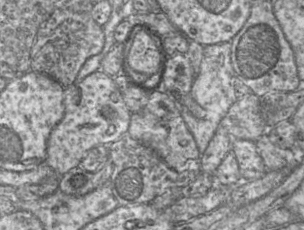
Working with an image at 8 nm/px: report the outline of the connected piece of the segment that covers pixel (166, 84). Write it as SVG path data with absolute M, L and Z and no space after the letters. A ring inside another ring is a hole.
M177 54L168 57L160 92L177 91L181 97L189 95L195 79L189 59L186 55Z

